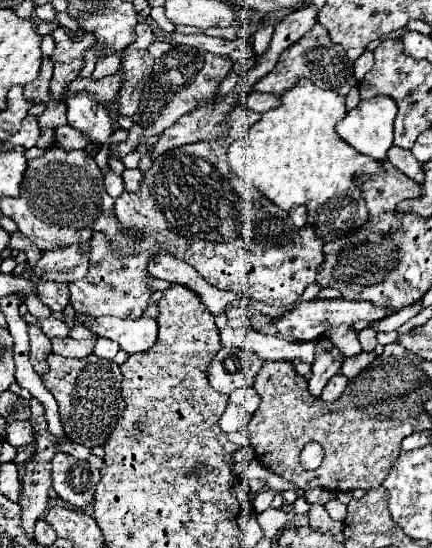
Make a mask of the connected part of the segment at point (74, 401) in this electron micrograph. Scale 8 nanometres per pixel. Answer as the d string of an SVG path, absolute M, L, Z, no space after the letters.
M54 353L48 357L48 365L50 369L42 381L58 401L60 421L66 435L86 447L104 445L106 437L116 429L124 409L124 399L120 395L120 367L114 361L100 359L96 355L88 355L84 359L66 359Z

